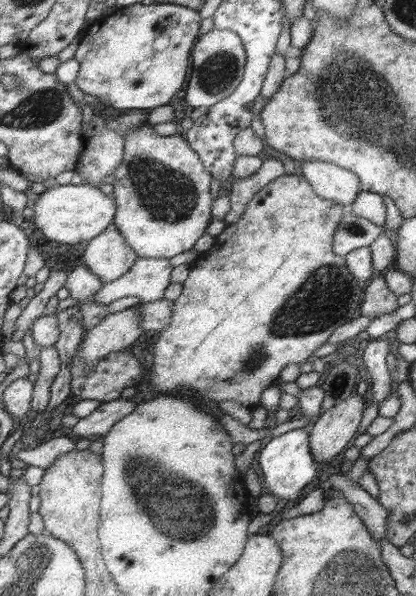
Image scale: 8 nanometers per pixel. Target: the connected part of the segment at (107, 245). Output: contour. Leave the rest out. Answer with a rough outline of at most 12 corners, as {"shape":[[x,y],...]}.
{"shape":[[116,224],[90,243],[84,262],[108,284],[138,254]]}

